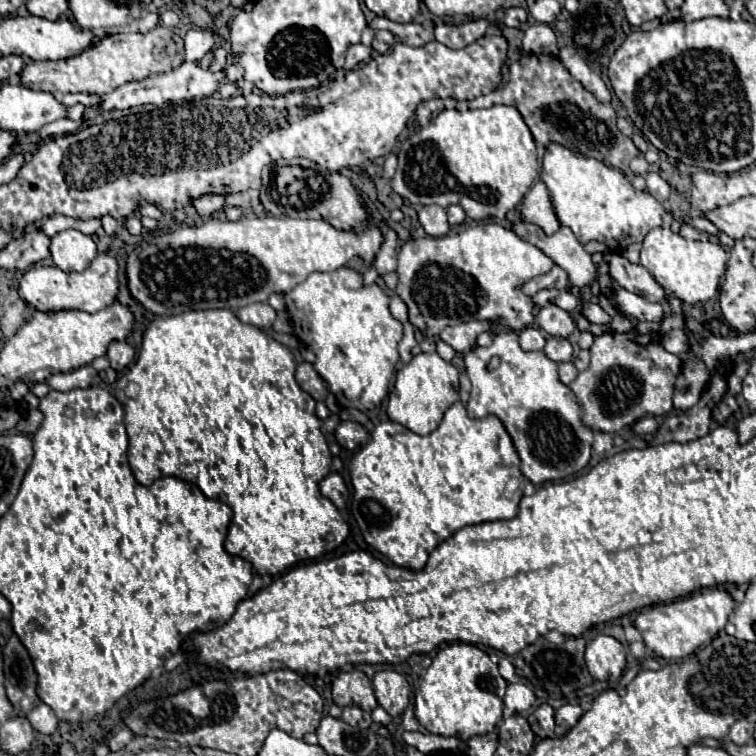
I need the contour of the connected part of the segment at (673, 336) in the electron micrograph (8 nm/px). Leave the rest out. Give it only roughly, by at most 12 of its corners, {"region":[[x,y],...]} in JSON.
{"region":[[670,330],[662,346],[670,354],[682,354],[690,346],[684,330]]}

